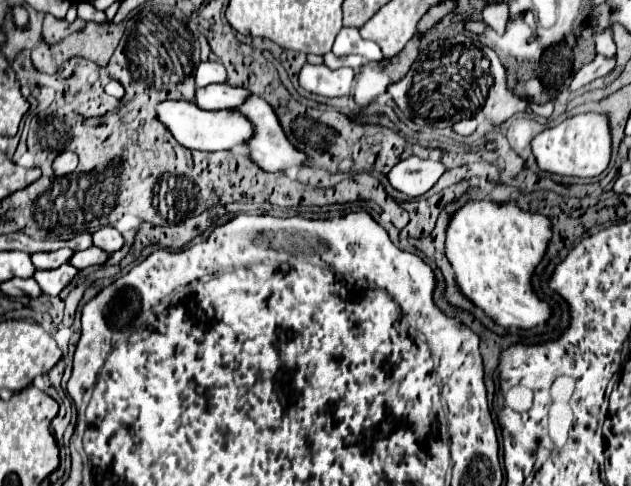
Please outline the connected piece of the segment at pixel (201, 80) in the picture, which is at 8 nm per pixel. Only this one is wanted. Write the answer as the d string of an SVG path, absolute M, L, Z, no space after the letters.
M206 61L206 63L198 65L198 69L194 71L194 79L196 79L198 87L206 87L212 83L226 83L228 75L226 75L226 69L222 63Z

